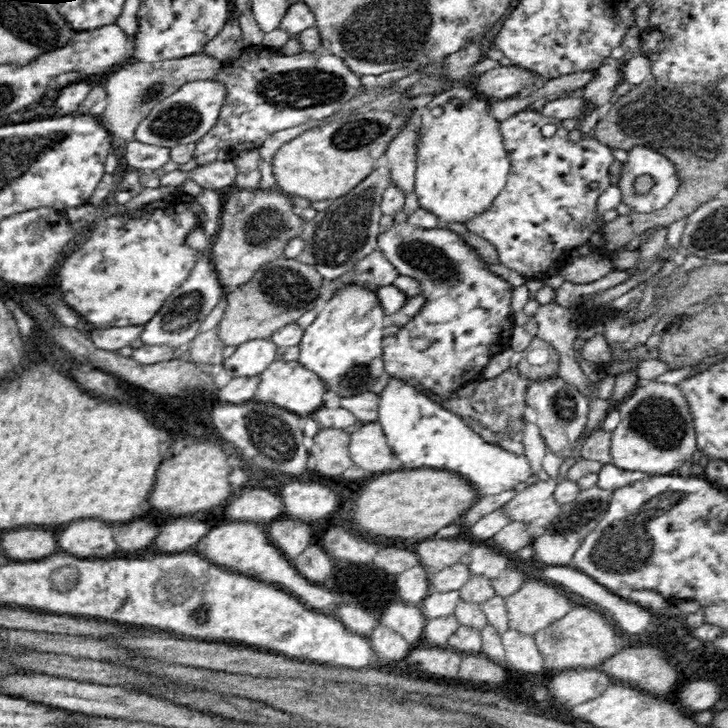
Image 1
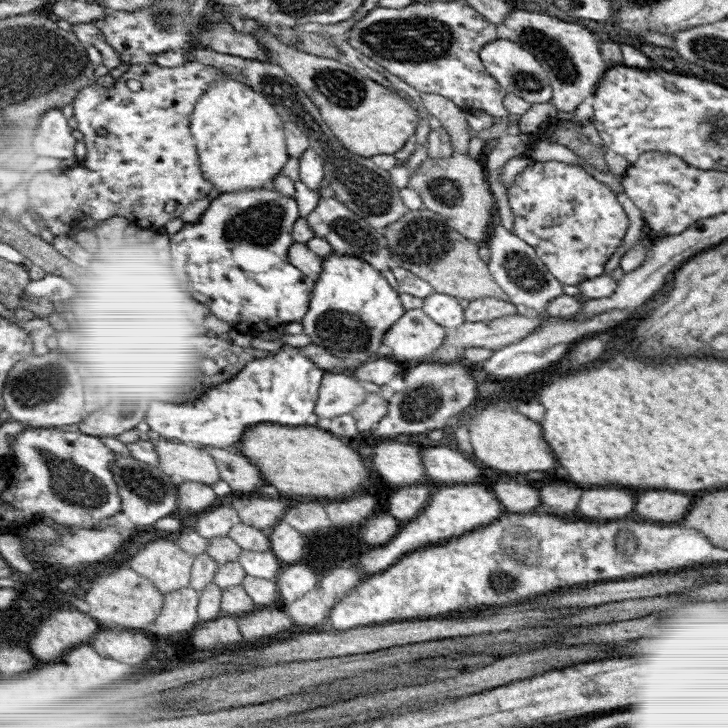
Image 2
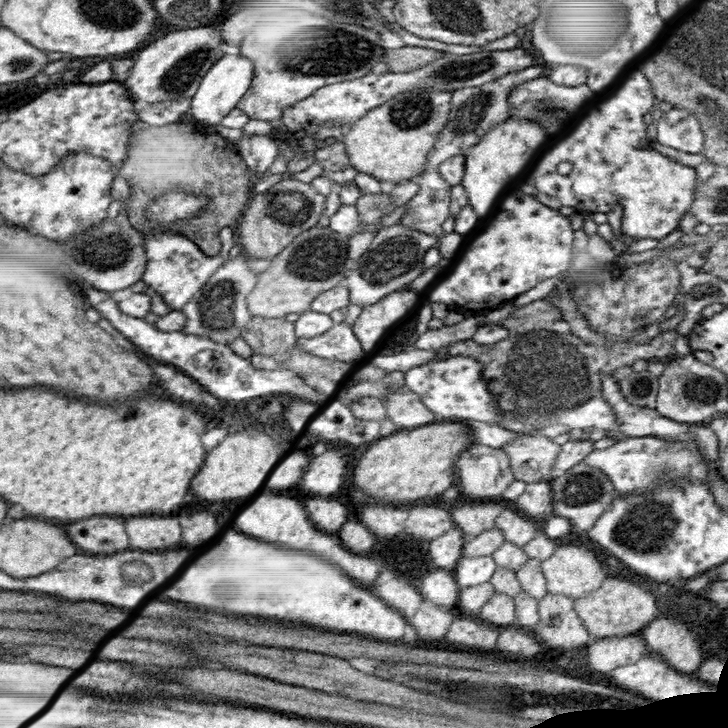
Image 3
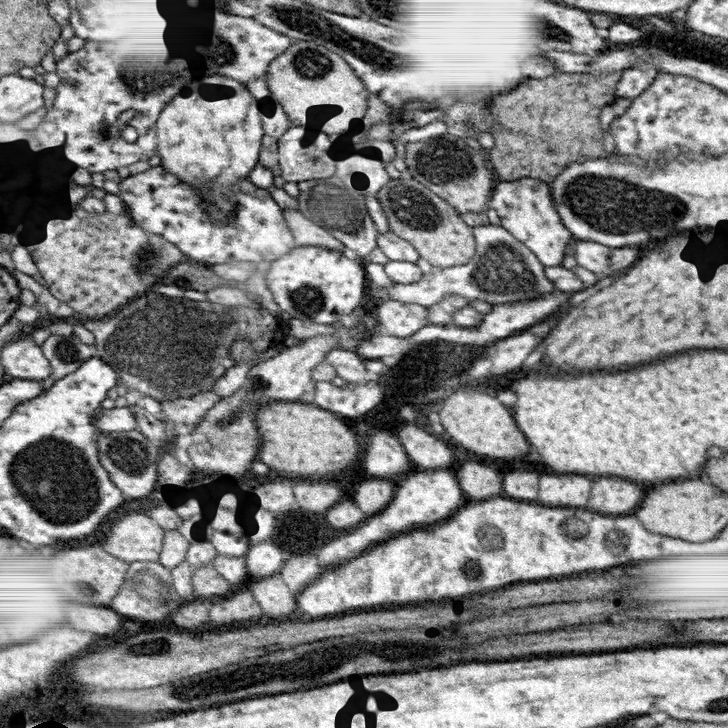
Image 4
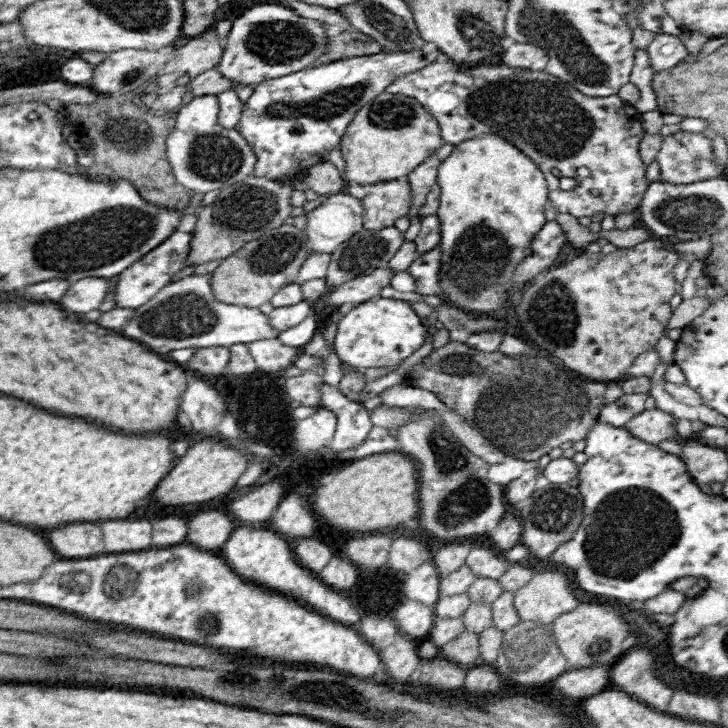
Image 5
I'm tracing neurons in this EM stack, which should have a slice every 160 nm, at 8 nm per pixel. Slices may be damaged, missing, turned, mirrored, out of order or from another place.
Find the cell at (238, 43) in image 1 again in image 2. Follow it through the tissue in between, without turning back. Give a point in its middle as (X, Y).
(495, 9)

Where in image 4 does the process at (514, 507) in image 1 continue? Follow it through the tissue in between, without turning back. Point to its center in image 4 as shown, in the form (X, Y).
(183, 414)

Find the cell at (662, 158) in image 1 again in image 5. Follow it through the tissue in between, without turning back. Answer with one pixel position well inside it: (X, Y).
(685, 157)

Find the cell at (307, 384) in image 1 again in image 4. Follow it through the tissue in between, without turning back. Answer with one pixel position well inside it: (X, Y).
(504, 272)

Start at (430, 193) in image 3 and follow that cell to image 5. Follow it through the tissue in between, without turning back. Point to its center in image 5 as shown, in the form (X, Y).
(384, 202)

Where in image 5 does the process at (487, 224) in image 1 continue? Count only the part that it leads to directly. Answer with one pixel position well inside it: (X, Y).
(545, 118)

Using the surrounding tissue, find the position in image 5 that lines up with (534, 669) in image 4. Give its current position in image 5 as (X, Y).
(148, 705)

